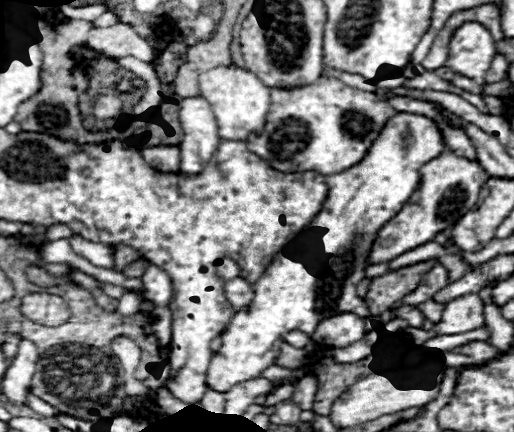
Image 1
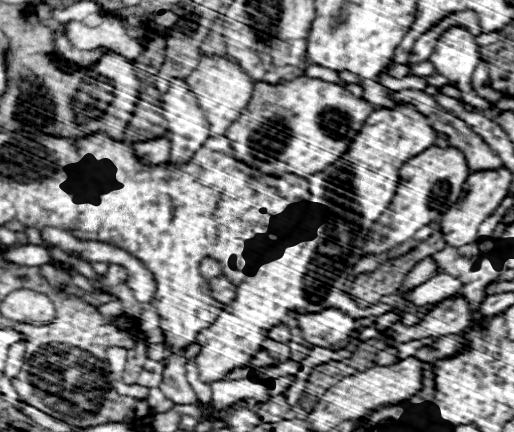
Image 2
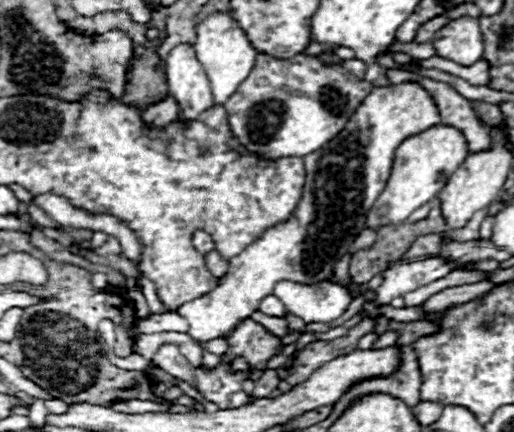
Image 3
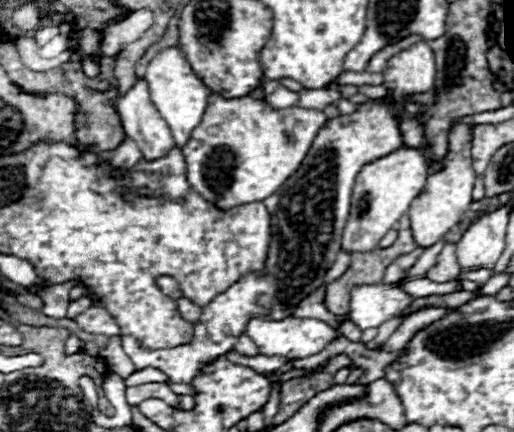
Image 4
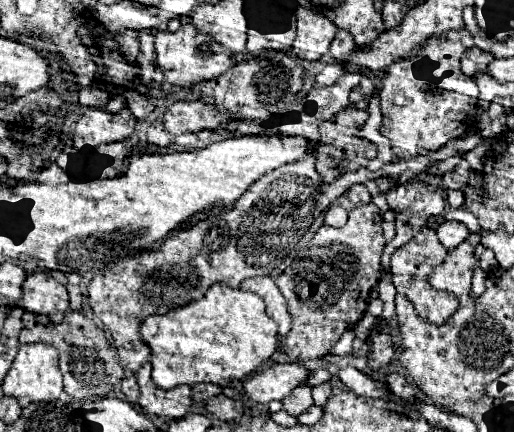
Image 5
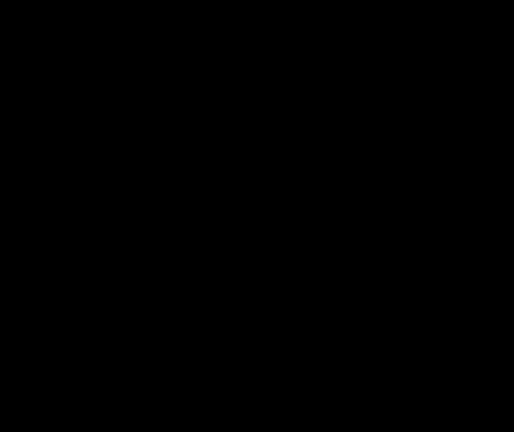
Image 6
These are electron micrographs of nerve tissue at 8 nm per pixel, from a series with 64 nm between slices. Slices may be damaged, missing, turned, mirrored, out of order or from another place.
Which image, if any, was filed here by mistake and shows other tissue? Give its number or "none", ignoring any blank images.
5

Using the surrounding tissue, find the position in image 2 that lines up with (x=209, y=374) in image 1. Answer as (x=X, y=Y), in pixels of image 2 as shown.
(x=196, y=374)

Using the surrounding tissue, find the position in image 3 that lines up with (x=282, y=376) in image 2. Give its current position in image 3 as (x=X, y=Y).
(x=273, y=353)

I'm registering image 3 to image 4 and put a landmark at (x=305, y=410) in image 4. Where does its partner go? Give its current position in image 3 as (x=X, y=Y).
(x=322, y=373)

